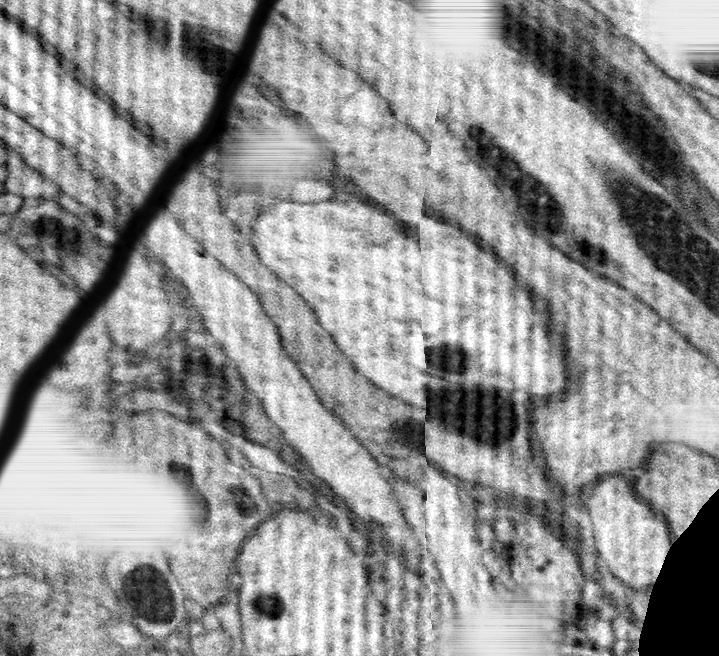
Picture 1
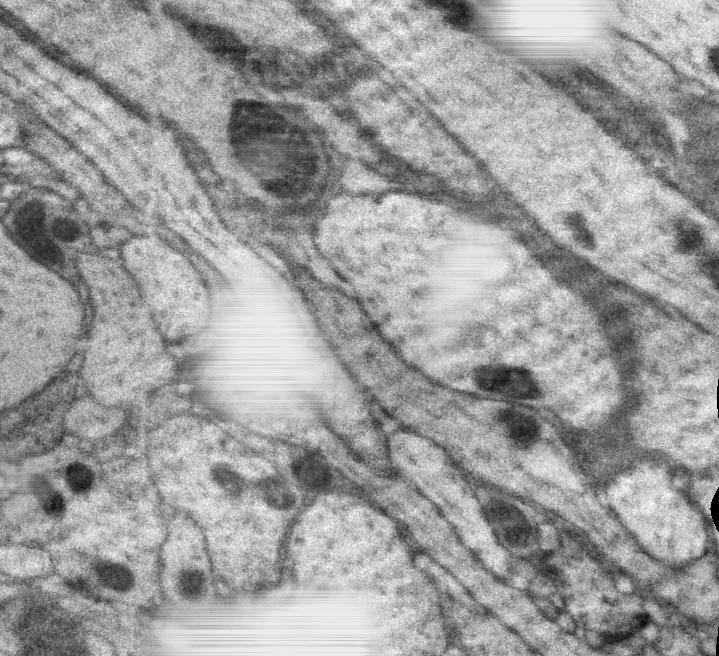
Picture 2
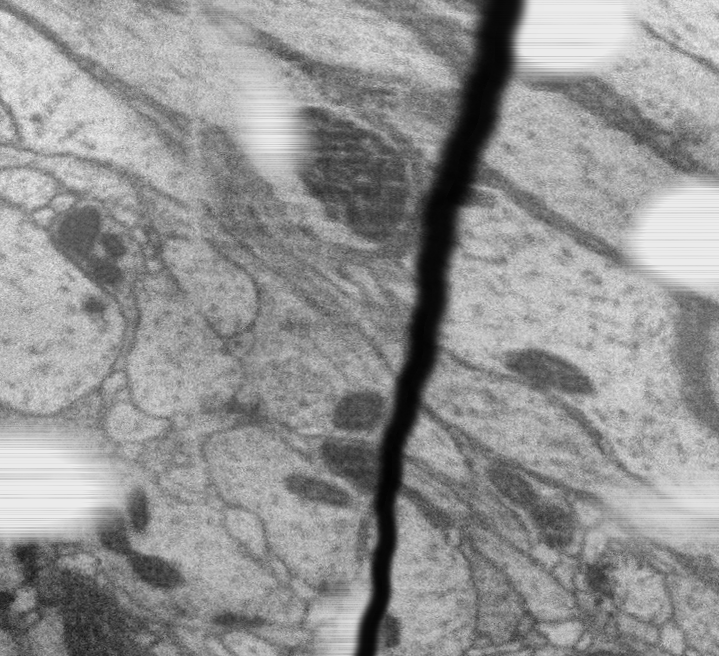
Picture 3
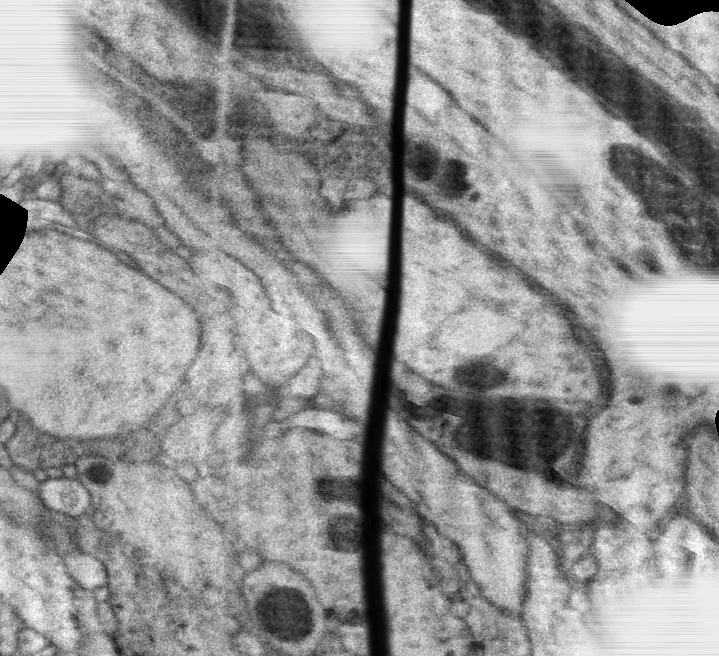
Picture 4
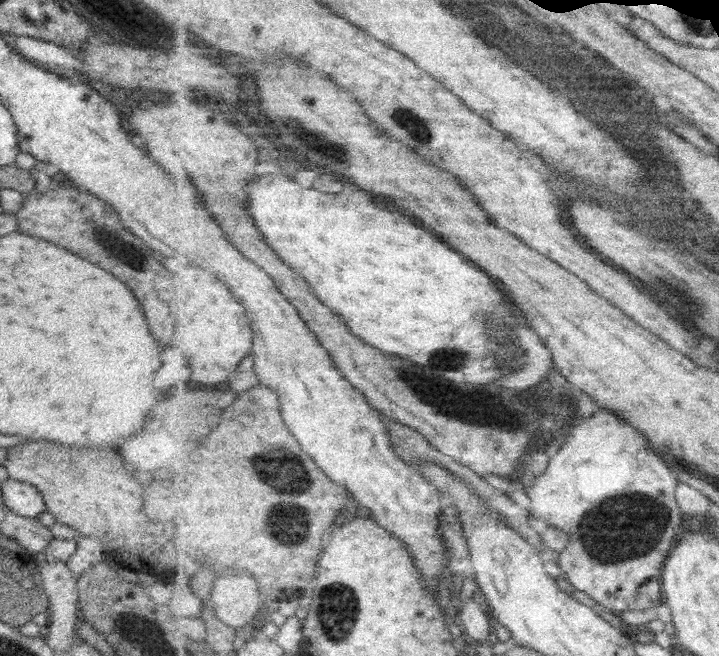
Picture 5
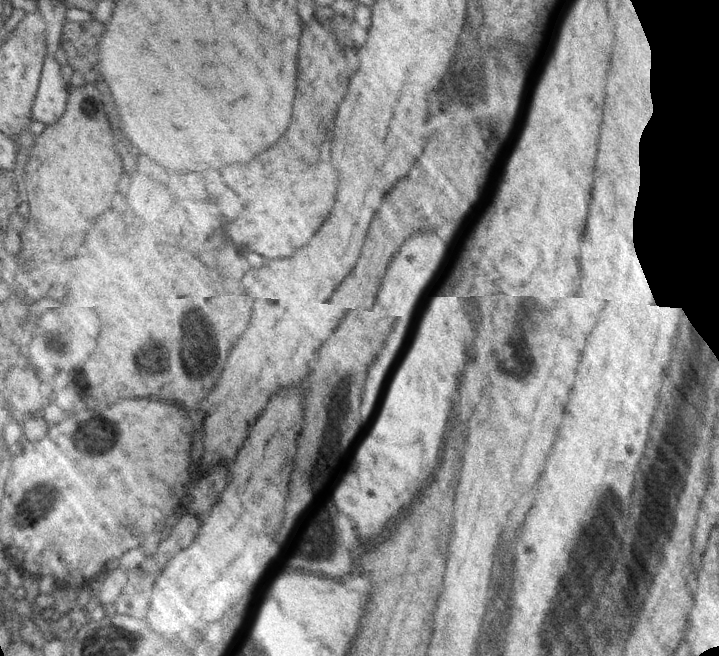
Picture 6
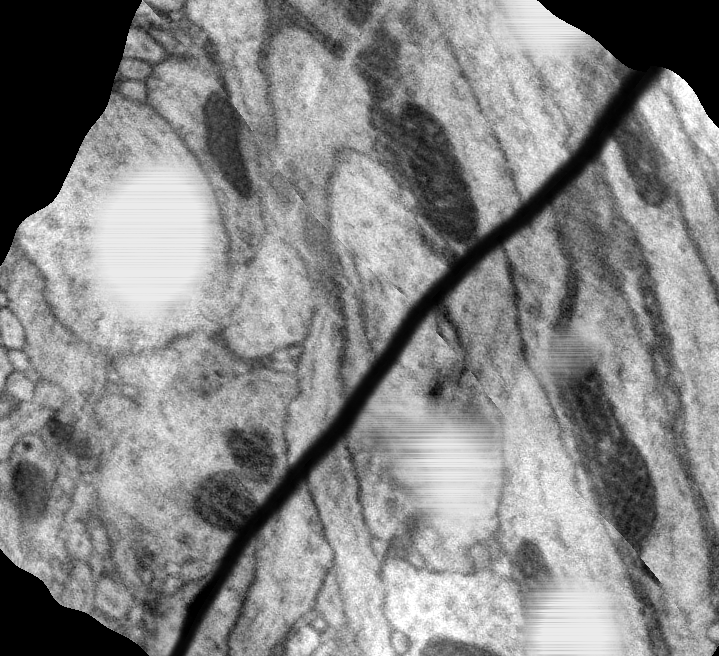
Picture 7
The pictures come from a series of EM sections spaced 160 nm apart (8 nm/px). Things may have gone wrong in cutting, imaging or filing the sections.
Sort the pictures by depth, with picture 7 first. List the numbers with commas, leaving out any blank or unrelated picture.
7, 5, 6, 4, 1, 2, 3

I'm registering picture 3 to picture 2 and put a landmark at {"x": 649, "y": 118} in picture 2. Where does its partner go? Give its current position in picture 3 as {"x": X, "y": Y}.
{"x": 656, "y": 97}

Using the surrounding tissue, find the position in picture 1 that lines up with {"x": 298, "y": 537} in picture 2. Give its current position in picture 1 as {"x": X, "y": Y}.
{"x": 258, "y": 546}

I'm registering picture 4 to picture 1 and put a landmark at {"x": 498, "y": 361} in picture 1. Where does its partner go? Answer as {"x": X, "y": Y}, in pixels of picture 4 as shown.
{"x": 561, "y": 382}

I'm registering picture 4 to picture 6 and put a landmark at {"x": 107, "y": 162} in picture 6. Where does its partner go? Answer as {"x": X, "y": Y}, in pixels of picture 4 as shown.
{"x": 148, "y": 473}

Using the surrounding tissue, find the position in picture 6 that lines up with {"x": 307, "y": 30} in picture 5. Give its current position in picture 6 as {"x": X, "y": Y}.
{"x": 562, "y": 186}

